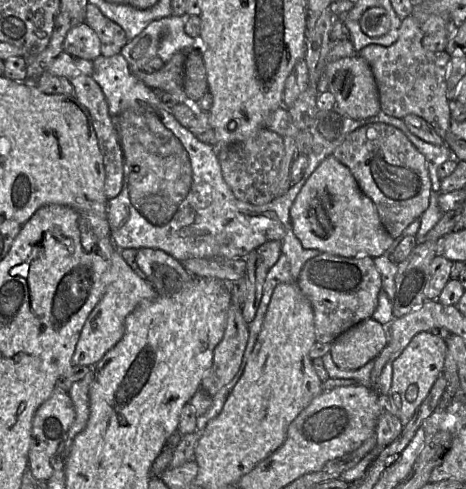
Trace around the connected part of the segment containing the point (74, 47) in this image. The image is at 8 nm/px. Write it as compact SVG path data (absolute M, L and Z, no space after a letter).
M87 23L79 24L69 30L63 43L63 49L74 57L91 61L101 55L98 35Z

